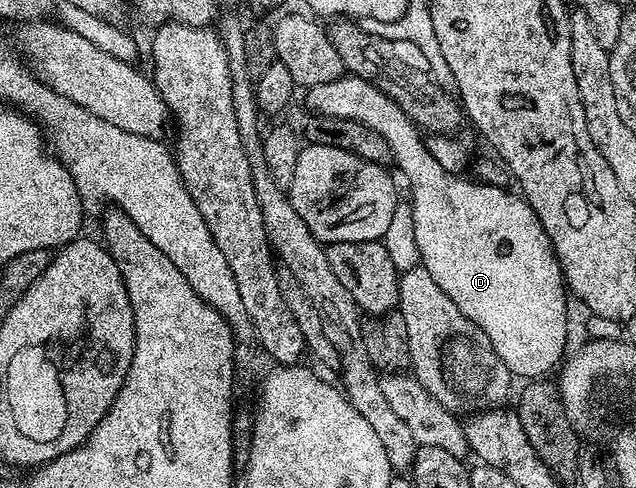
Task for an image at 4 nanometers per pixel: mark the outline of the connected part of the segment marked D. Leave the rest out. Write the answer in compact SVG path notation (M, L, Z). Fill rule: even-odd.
M342 76L338 80L330 80L330 84L307 87L305 94L308 95L305 96L304 102L309 106L309 111L312 114L342 116L350 120L358 120L358 124L366 124L370 128L374 128L374 132L378 132L378 136L382 136L386 140L386 144L390 144L394 166L397 166L404 173L405 180L412 185L412 238L416 241L417 252L420 253L419 265L423 266L426 272L430 272L430 276L434 276L438 288L442 288L442 292L446 292L446 296L450 296L450 300L454 300L454 304L458 304L458 308L462 308L464 315L474 324L478 324L478 328L482 328L482 332L486 332L490 344L494 344L494 352L498 352L498 356L502 356L502 364L506 364L506 368L511 374L520 380L540 380L551 375L548 373L552 369L553 373L561 365L566 354L564 345L568 342L570 294L564 284L564 274L560 270L560 261L556 259L556 253L550 244L550 236L546 236L546 228L542 228L542 220L538 220L534 208L530 208L528 201L519 193L503 186L490 186L486 182L473 180L471 177L469 177L470 179L459 178L458 175L451 174L448 171L451 169L445 163L434 160L434 156L428 151L428 144L421 128L410 120L410 116L406 116L406 112L394 100L390 100L390 96L386 96L381 90L374 88L374 84L370 84L366 80Z

